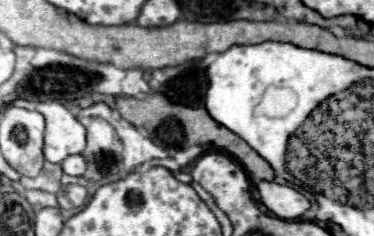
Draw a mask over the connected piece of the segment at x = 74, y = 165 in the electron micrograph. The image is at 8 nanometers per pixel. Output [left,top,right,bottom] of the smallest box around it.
[62,156,86,176]

